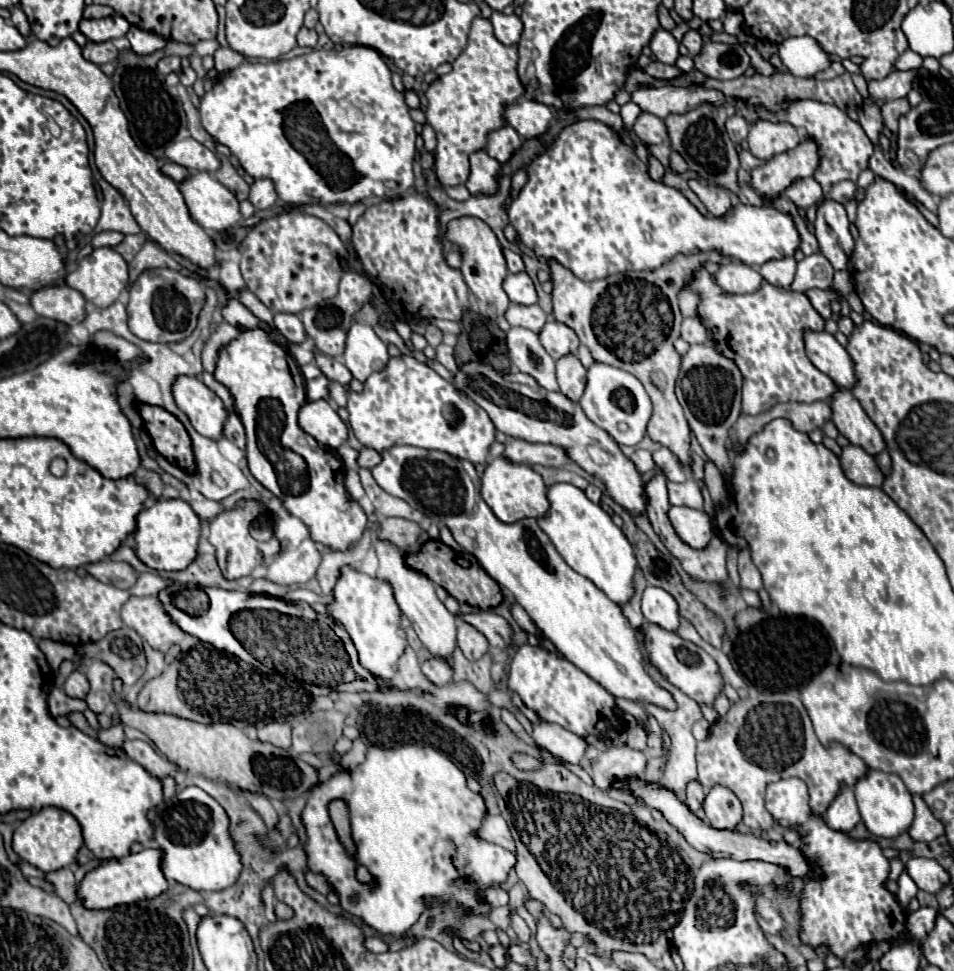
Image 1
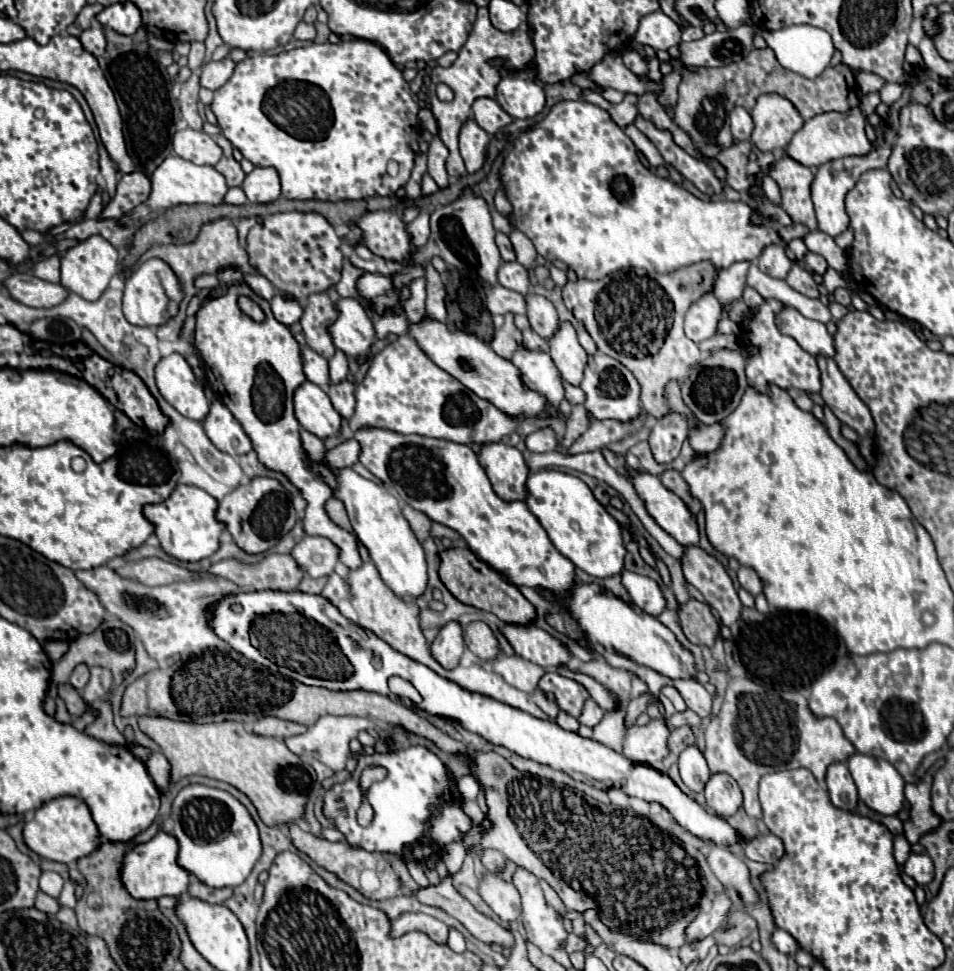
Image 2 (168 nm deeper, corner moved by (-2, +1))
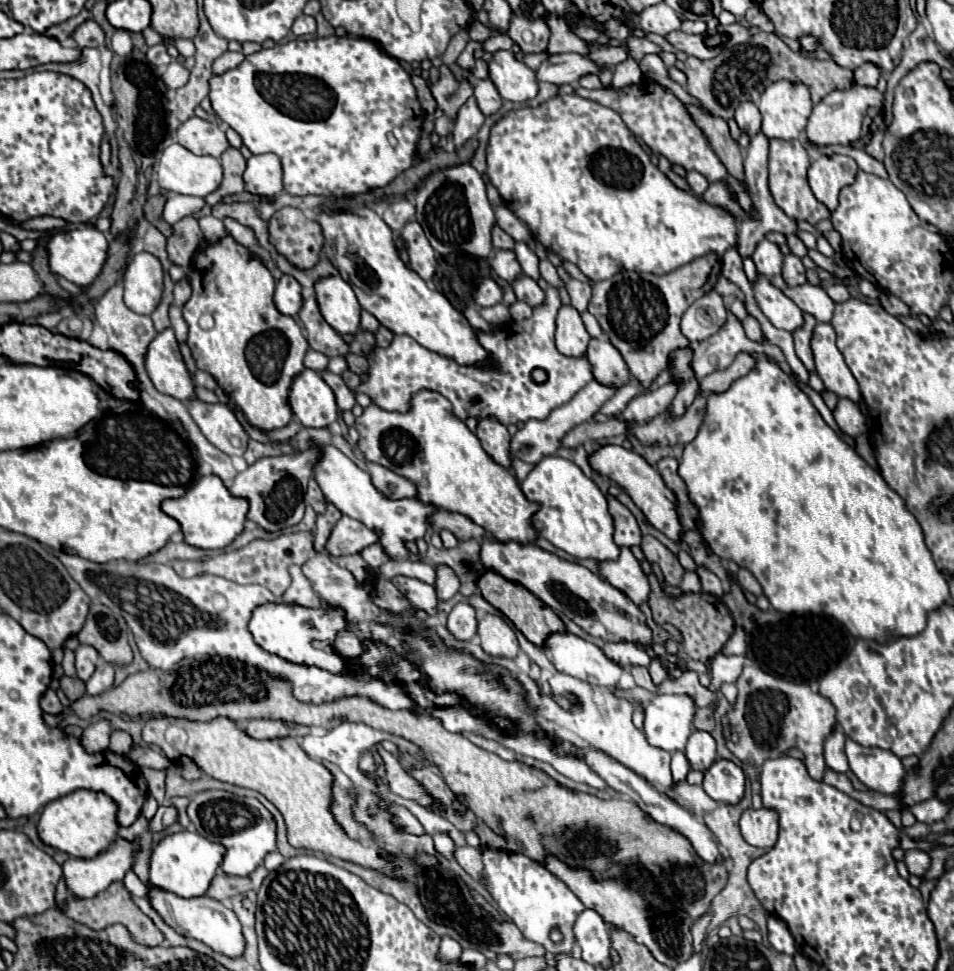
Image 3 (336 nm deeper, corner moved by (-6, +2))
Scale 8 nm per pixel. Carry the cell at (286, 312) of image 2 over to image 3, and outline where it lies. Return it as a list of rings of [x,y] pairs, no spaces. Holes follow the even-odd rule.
[[[282,274],[282,278],[276,282],[276,292],[274,292],[276,308],[286,316],[296,316],[298,310],[302,308],[300,290],[302,288],[300,288],[298,280],[294,280],[294,276]]]

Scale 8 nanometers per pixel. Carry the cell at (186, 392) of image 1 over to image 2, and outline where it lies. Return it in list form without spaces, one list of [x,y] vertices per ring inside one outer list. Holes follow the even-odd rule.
[[[176,353],[164,357],[156,365],[156,385],[162,397],[184,417],[200,423],[210,411],[210,401],[204,395],[204,387],[196,379],[186,359]]]

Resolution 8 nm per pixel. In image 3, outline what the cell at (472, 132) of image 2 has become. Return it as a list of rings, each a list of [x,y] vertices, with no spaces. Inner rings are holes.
[[[470,96],[470,100],[466,100],[466,104],[462,104],[462,108],[458,110],[458,116],[454,120],[452,132],[448,134],[448,140],[454,142],[456,148],[460,148],[466,140],[470,140],[478,128],[484,124],[484,114],[480,112],[474,96]]]

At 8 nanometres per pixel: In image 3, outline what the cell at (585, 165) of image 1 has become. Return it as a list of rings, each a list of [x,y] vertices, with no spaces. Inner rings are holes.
[[[564,94],[564,96],[554,96],[546,102],[542,102],[540,106],[532,108],[532,106],[524,106],[518,110],[510,110],[508,114],[504,114],[492,128],[490,128],[490,136],[488,136],[488,148],[486,148],[486,172],[492,178],[492,186],[496,186],[496,190],[500,192],[500,198],[504,202],[504,206],[508,206],[520,220],[524,220],[532,232],[532,236],[538,240],[540,236],[540,244],[552,252],[556,252],[562,260],[568,260],[572,264],[576,264],[590,280],[604,280],[610,278],[614,274],[618,274],[620,270],[634,270],[634,272],[652,272],[652,274],[668,274],[672,270],[676,270],[678,266],[684,266],[688,262],[692,262],[698,256],[704,256],[708,252],[716,252],[718,256],[722,256],[728,248],[736,246],[736,222],[734,218],[724,212],[722,208],[710,206],[704,200],[698,200],[696,196],[676,188],[666,174],[662,174],[652,162],[650,156],[642,150],[642,146],[638,144],[638,140],[634,138],[634,134],[626,128],[624,120],[620,118],[620,114],[616,114],[612,108],[606,108],[594,100],[586,100],[580,98],[576,94]]]

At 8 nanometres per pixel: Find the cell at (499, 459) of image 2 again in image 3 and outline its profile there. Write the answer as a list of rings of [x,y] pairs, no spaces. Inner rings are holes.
[[[486,416],[478,420],[476,436],[494,462],[510,468],[510,434],[504,424],[498,424],[498,420],[494,420],[492,416]]]

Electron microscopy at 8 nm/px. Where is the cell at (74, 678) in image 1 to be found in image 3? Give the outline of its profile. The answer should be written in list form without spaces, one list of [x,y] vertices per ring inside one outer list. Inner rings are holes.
[[[86,644],[78,646],[78,650],[76,650],[76,672],[78,672],[80,680],[86,682],[94,674],[98,658],[100,656],[92,646],[86,646]]]

